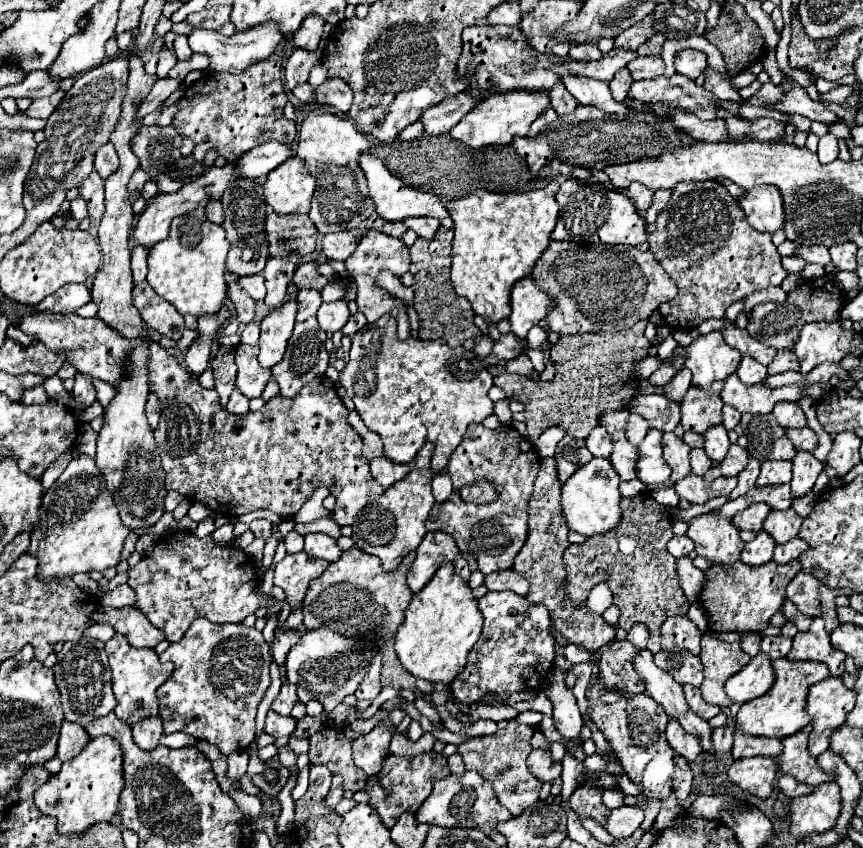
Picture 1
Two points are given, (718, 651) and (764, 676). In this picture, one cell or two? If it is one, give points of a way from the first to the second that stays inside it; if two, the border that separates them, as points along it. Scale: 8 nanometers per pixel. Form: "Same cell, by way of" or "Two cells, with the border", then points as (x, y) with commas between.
Two cells, with the border (724, 686), (727, 683), (727, 680), (731, 678), (731, 676), (734, 676), (734, 673), (740, 672), (740, 669), (745, 668), (745, 666), (752, 659)

